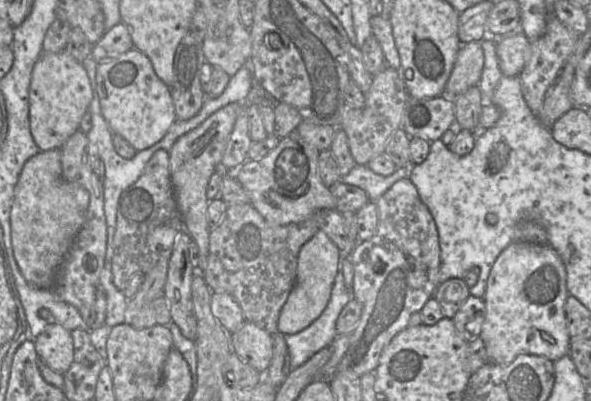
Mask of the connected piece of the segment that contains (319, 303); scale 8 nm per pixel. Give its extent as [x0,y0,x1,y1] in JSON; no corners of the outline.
[278,229,341,335]

